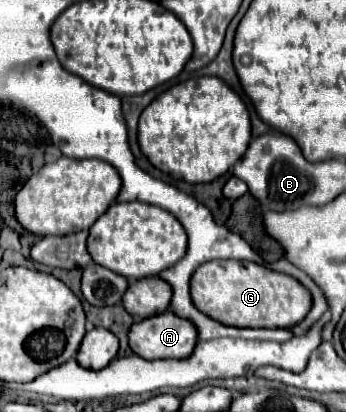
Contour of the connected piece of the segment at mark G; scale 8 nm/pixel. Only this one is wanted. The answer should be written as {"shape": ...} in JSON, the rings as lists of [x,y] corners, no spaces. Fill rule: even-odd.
{"shape":[[[210,261],[200,265],[190,283],[194,305],[208,317],[234,327],[294,327],[312,309],[310,291],[286,273],[248,261]]]}

